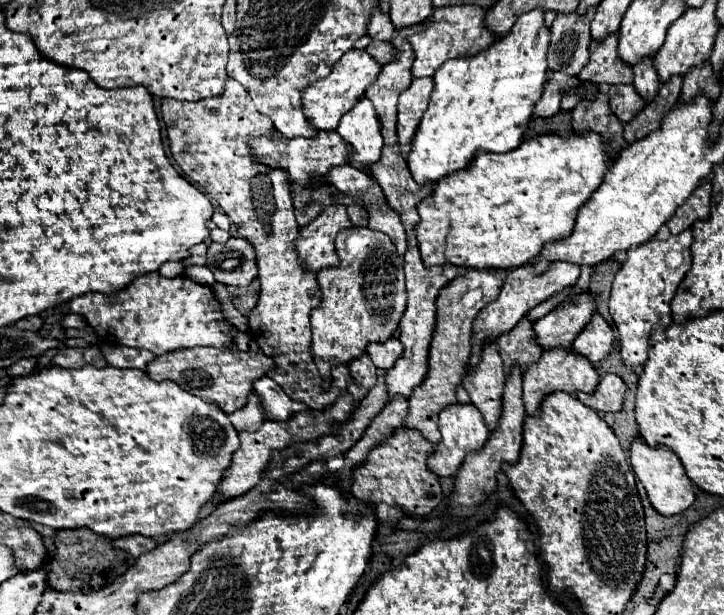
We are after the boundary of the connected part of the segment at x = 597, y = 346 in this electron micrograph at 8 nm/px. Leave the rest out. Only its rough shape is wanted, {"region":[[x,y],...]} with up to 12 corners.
{"region":[[600,313],[580,331],[574,351],[592,363],[606,359],[614,329]]}

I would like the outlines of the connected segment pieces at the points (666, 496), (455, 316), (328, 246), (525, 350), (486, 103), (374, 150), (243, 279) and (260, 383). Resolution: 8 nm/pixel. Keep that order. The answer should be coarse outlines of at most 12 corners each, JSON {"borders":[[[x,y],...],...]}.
{"borders":[[[640,437],[628,457],[662,515],[694,503],[694,485],[668,447]],[[468,269],[440,289],[428,373],[406,427],[440,441],[444,403],[470,359],[472,325],[502,287],[496,269]],[[326,205],[300,229],[296,247],[310,271],[336,265],[336,233],[352,223]],[[524,315],[508,335],[498,337],[506,371],[524,369],[540,351],[532,319]],[[538,7],[434,73],[418,183],[522,143],[544,91]],[[362,97],[336,129],[352,145],[348,163],[364,169],[380,159],[376,109]],[[242,237],[208,247],[206,265],[226,285],[250,285],[254,247]],[[270,377],[254,383],[270,421],[290,421],[308,409],[290,399]]]}

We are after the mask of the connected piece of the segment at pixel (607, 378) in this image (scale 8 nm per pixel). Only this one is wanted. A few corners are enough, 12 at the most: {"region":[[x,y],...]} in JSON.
{"region":[[614,373],[600,377],[592,393],[576,397],[594,411],[620,411],[624,381]]}

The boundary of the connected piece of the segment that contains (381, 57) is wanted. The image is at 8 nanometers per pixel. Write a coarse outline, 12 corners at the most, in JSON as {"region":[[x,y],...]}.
{"region":[[372,41],[370,55],[380,65],[394,57],[394,45],[390,41]]}

